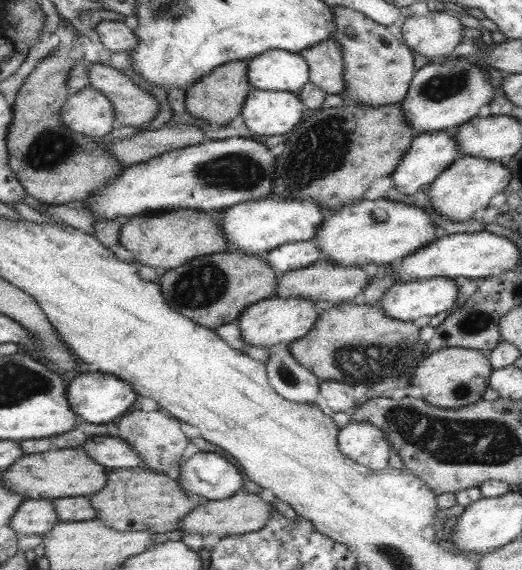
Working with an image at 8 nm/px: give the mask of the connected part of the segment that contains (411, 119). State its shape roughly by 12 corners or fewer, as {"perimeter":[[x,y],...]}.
{"perimeter":[[473,57],[415,70],[399,102],[412,133],[450,130],[494,88]]}

